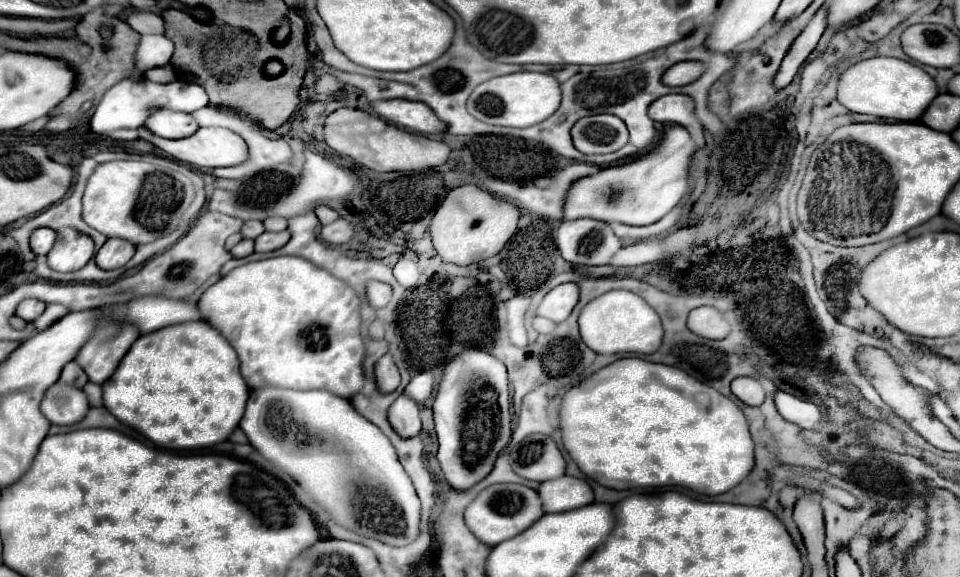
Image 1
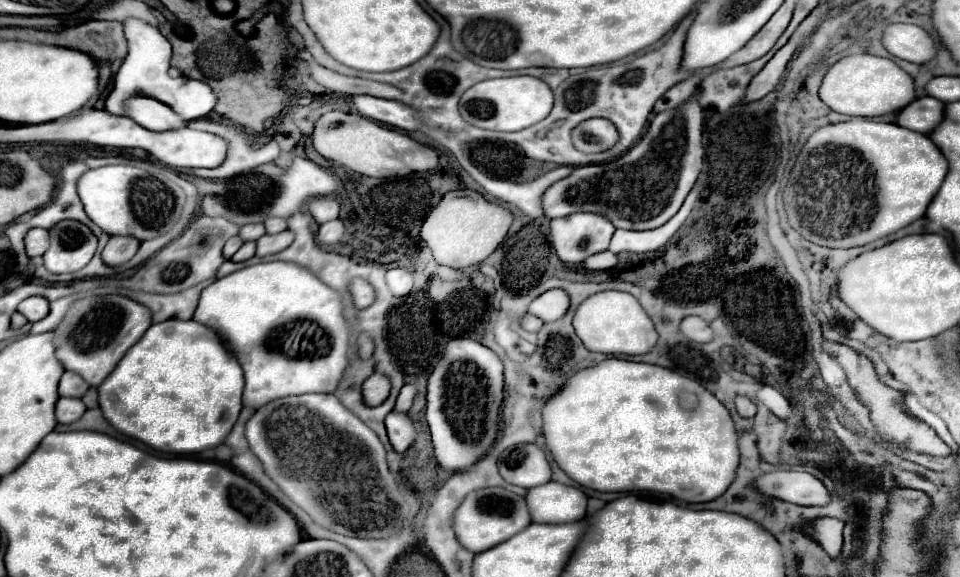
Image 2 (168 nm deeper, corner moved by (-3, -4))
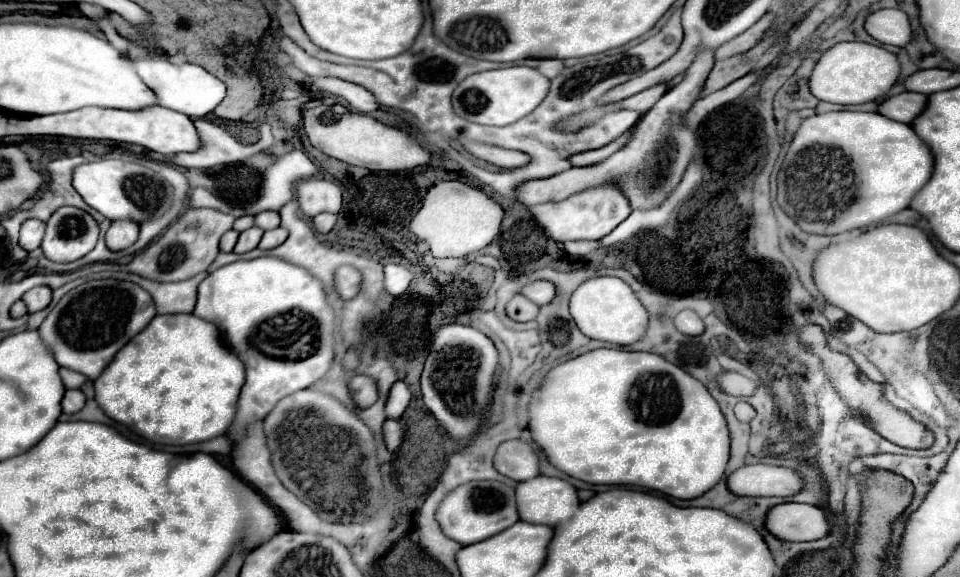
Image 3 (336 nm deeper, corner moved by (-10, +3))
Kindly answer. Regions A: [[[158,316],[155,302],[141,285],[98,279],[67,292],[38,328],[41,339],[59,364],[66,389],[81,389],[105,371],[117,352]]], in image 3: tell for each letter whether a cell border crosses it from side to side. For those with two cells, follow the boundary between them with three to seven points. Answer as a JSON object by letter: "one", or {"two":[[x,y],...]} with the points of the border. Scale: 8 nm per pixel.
{"A":{"two":[[60,367],[72,368],[86,375],[89,380]]}}

